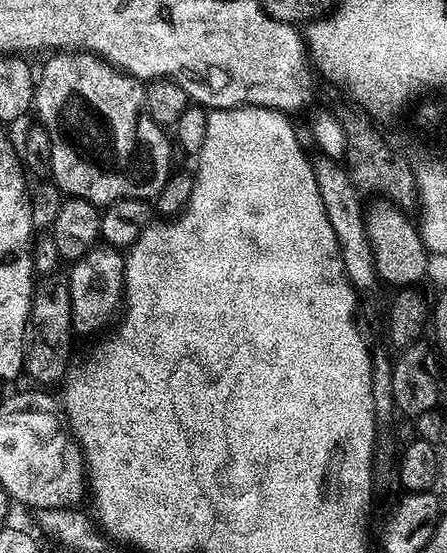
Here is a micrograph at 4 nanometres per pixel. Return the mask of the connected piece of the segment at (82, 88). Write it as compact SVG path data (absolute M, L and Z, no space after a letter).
M58 50L51 56L54 57L43 66L42 72L40 68L37 73L32 108L35 113L38 111L41 127L52 142L49 175L53 183L67 197L87 200L95 206L124 198L149 201L157 197L172 171L172 144L162 133L163 125L157 124L146 108L147 85L87 50Z

